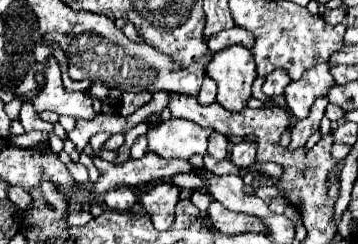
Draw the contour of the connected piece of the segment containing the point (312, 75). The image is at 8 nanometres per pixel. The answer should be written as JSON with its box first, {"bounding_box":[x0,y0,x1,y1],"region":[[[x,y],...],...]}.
{"bounding_box":[283,64,335,118],"region":[[[317,64],[303,72],[303,76],[291,82],[283,96],[287,100],[287,108],[295,118],[305,118],[315,98],[327,96],[331,84],[335,84],[333,76],[329,76],[329,64]]]}

